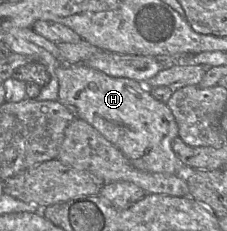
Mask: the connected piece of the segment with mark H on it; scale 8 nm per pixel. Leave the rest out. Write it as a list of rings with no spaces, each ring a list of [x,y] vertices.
[[[85,63],[63,64],[53,70],[58,78],[58,100],[68,106],[76,115],[101,133],[117,147],[138,170],[149,173],[184,175],[185,167],[172,149],[172,141],[179,136],[178,126],[168,105],[156,100],[144,83],[116,78],[87,66]]]

